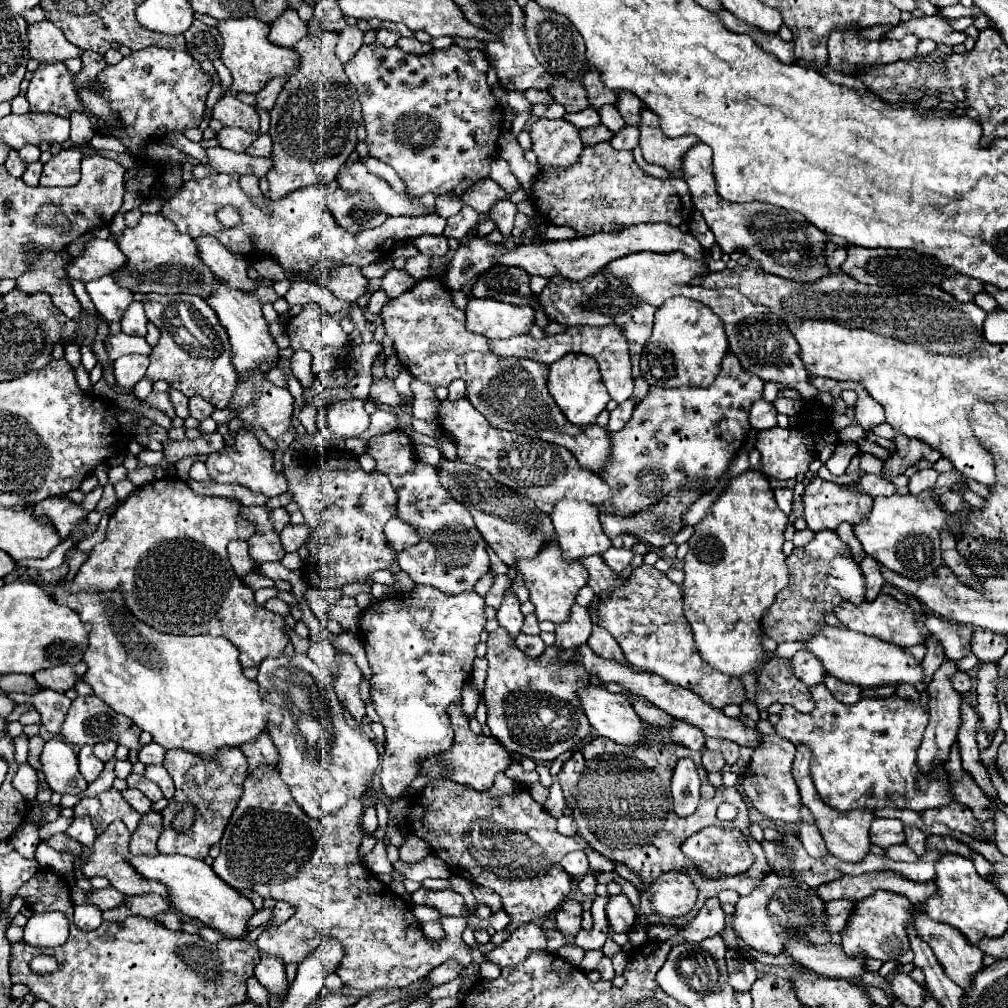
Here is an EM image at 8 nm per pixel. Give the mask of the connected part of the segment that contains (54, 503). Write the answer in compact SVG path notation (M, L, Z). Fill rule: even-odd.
M97 486L93 492L89 492L85 496L85 500L81 504L71 502L67 496L51 496L39 504L25 504L23 508L33 508L35 514L43 514L47 516L53 526L57 528L61 538L67 538L74 527L79 524L79 520L85 520L89 512L95 510L99 498L101 498L103 488Z

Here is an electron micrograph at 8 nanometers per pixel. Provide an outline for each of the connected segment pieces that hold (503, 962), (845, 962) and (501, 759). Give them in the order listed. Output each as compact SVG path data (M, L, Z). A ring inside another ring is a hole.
M523 924L523 928L517 928L509 940L505 940L501 946L497 946L493 952L485 956L485 960L491 960L499 966L511 966L525 960L529 954L537 950L547 950L543 930L535 924Z
M789 938L785 952L791 954L799 966L831 978L859 978L865 972L867 956L847 956L839 944L813 946L803 938Z
M451 704L447 708L447 712L451 714L451 724L455 728L455 742L453 742L451 750L441 752L437 756L429 756L423 762L421 774L429 774L431 778L449 778L449 780L455 780L455 782L461 782L461 784L469 784L475 790L487 790L487 788L491 788L495 774L505 772L513 764L513 756L493 736L473 734L471 728L469 728L469 720L465 718L465 712L463 712L461 704L455 704L455 706Z

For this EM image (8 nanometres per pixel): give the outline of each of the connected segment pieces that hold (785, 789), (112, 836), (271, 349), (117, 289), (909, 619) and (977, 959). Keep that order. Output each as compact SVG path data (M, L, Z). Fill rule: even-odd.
M779 734L763 736L763 746L755 748L749 768L739 778L743 794L749 798L753 808L771 818L771 820L783 820L783 822L801 822L801 796L797 790L797 784L791 774L791 764L795 758L795 744L789 740L783 740Z
M115 820L101 836L97 836L97 840L93 844L93 854L91 854L89 862L83 864L83 874L87 874L89 878L91 876L105 876L111 882L111 886L117 888L119 892L123 892L125 896L155 892L155 894L167 898L167 888L163 888L163 884L159 884L155 880L143 880L139 876L139 872L135 872L135 868L131 868L131 864L127 864L129 840L131 840L131 834L129 834L127 826L121 820Z
M219 282L217 290L211 294L211 298L207 298L207 304L215 310L215 314L219 316L221 326L227 330L229 334L229 344L231 344L231 364L237 368L237 376L241 376L243 372L263 372L261 364L265 362L279 362L279 348L267 328L267 322L263 320L261 314L261 306L267 302L275 302L279 296L275 294L273 288L267 288L263 284L259 284L259 288L251 294L235 290L231 286L227 286L225 282Z
M103 276L85 284L87 292L105 322L119 322L123 318L125 308L133 302L133 292L119 286L111 276Z
M879 594L873 602L863 602L859 606L855 604L839 604L835 608L835 616L851 630L855 632L863 632L867 636L875 636L875 638L881 638L881 640L887 640L887 642L893 642L901 648L909 648L909 646L915 646L915 644L923 644L925 642L925 636L923 632L917 628L915 624L915 614L913 610L905 604L905 602L899 602L887 594Z
M915 908L915 928L931 946L945 974L961 988L969 988L971 978L979 972L979 968L983 968L985 954L977 946L969 944L957 928L931 920L923 908Z

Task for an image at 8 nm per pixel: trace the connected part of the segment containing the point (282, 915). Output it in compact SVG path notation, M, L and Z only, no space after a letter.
M277 902L275 904L275 912L273 912L273 918L271 918L271 922L273 922L273 926L279 926L279 924L283 924L287 918L291 918L293 916L293 908L291 908L291 904L287 904L287 902Z

